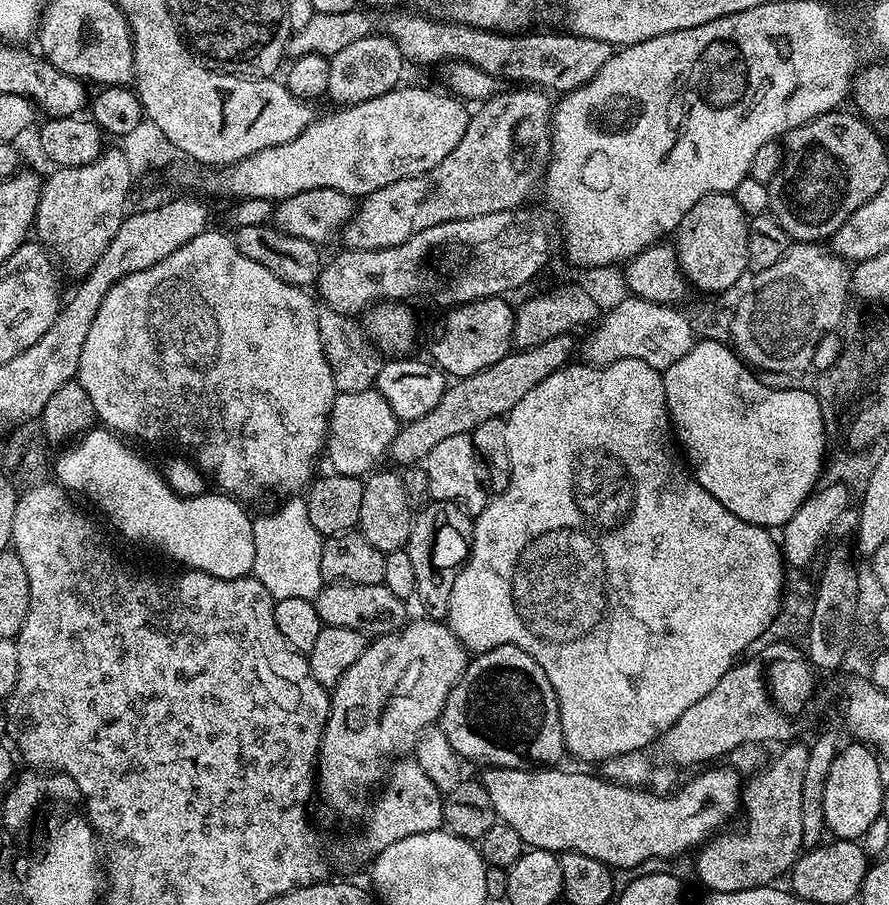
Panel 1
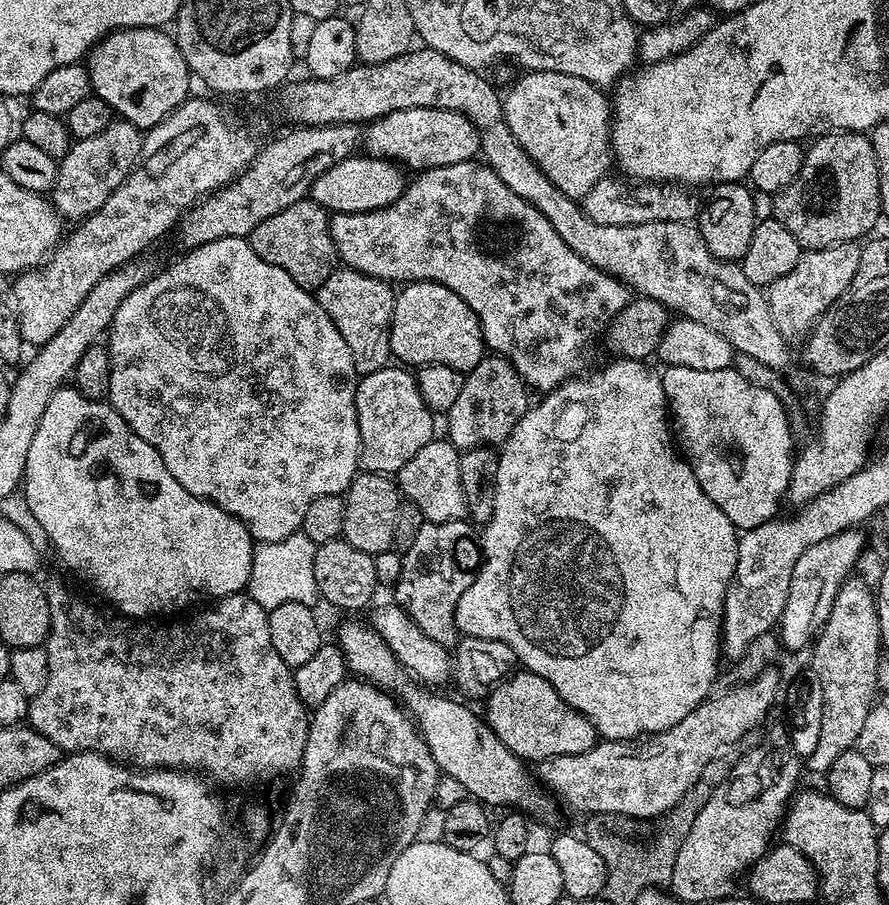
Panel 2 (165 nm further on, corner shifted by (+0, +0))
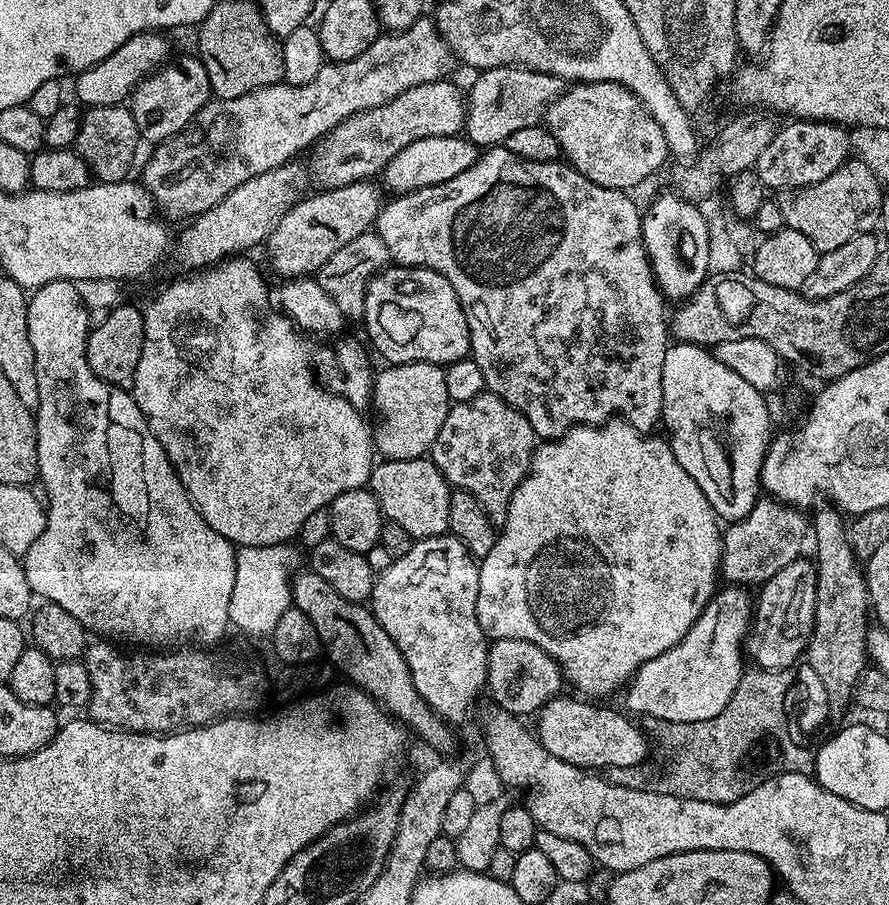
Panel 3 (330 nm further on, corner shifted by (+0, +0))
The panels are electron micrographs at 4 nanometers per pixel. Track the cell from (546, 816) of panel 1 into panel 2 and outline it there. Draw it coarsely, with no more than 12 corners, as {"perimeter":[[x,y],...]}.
{"perimeter":[[371,623],[334,636],[353,677],[396,697],[443,775],[484,806],[554,800],[487,719],[415,679]]}

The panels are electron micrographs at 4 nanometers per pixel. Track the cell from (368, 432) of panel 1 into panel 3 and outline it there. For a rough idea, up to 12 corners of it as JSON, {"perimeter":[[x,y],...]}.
{"perimeter":[[388,364],[370,404],[383,459],[424,456],[450,407],[444,368]]}

